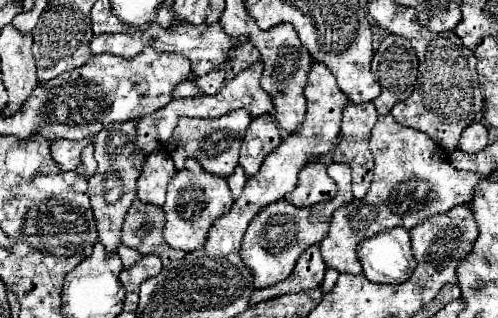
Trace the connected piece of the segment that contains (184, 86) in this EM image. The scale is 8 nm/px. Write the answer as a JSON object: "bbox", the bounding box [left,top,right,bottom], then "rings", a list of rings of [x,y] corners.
{"bbox":[174,81,202,99],"rings":[[[182,81],[174,89],[174,99],[178,99],[178,97],[196,97],[196,95],[202,95],[202,91],[196,85],[192,85],[192,81]]]}

